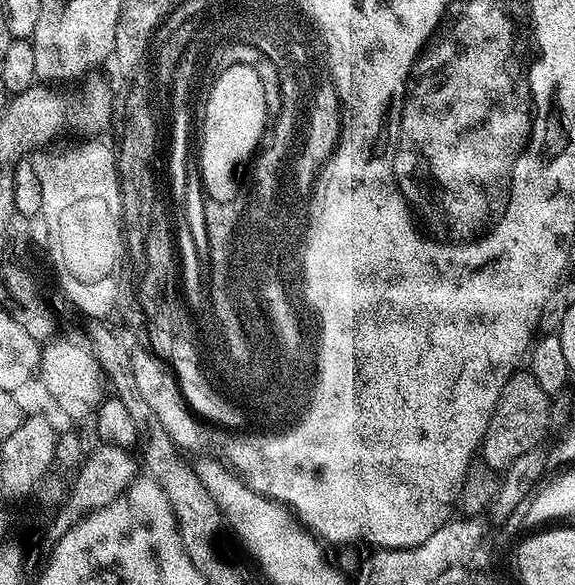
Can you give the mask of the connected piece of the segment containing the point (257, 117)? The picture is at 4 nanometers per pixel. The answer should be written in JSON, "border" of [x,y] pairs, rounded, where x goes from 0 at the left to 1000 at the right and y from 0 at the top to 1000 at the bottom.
{"border":[[[386,130],[369,138],[362,156],[365,166],[355,176],[358,191],[348,209],[351,262],[346,263],[341,280],[351,291],[351,318],[358,325],[360,337],[376,345],[397,345],[407,340],[417,326],[414,308],[407,303],[414,294],[414,285],[428,272],[433,270],[435,274],[450,258],[452,248],[464,231],[466,209],[463,215],[463,191],[459,186],[464,188],[466,178],[459,171],[459,149],[450,130]]]}

